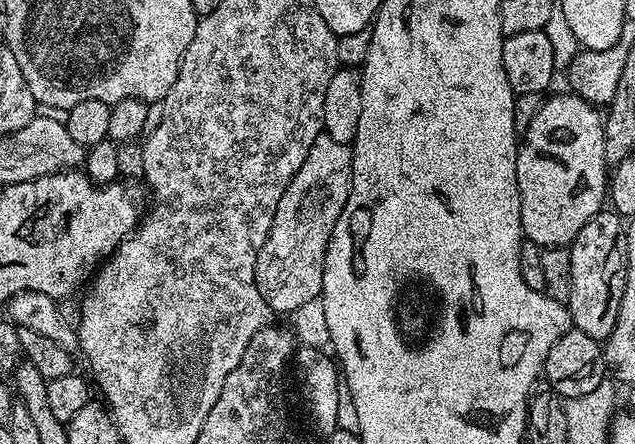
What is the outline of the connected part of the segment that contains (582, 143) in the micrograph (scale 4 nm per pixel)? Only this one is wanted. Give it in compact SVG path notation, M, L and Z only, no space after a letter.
M567 94L554 96L542 115L533 119L528 144L522 147L520 190L526 208L526 231L531 242L533 239L544 247L540 249L560 249L556 247L579 240L601 214L604 203L606 207L610 195L605 116L582 96Z

